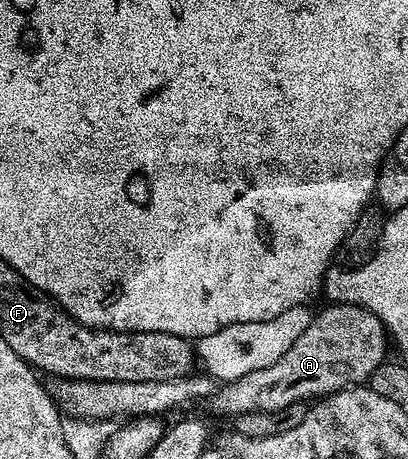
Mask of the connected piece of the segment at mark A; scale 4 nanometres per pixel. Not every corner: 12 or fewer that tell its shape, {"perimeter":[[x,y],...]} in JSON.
{"perimeter":[[329,303],[279,363],[220,386],[229,419],[364,386],[385,325]]}

